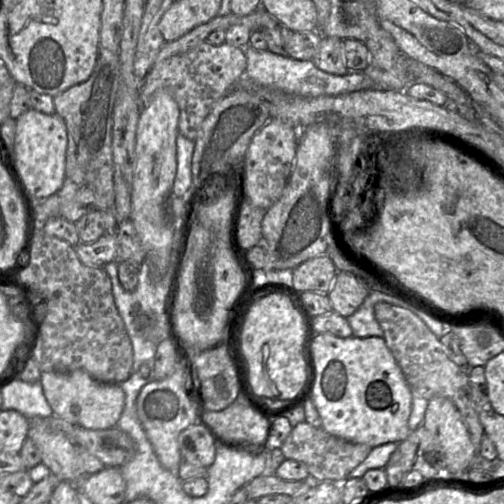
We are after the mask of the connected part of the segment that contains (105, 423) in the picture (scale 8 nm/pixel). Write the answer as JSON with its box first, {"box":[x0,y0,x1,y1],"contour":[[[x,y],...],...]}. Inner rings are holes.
{"box":[40,370,125,430],"contour":[[[84,370],[67,373],[42,372],[40,383],[55,415],[74,425],[93,430],[115,427],[125,406],[125,393],[120,383],[102,383]]]}

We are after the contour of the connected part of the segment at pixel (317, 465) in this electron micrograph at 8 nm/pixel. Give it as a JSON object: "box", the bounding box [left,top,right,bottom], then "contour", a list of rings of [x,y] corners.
{"box":[280,422,372,483],"contour":[[[307,422],[294,427],[287,439],[280,445],[285,459],[300,461],[306,464],[313,481],[333,481],[343,483],[349,473],[362,463],[372,447],[340,439],[322,428],[315,428]]]}

